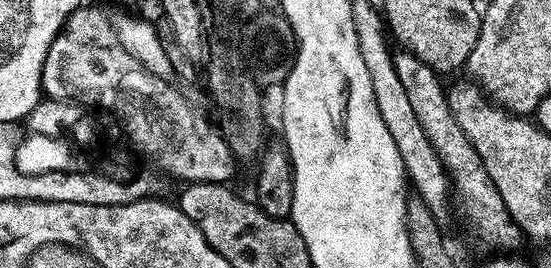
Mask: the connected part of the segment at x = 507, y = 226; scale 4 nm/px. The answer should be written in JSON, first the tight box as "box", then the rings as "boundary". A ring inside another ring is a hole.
{"box":[393,52,524,251],"boundary":[[[396,52],[393,61],[394,69],[407,91],[415,117],[423,129],[423,133],[436,149],[436,153],[449,175],[458,208],[460,205],[468,225],[485,246],[493,249],[501,247],[503,249],[500,250],[503,251],[515,251],[521,241],[524,241],[524,234],[509,215],[504,200],[501,199],[501,193],[497,191],[488,171],[481,163],[481,157],[477,155],[476,149],[469,143],[469,139],[461,131],[461,127],[457,126],[452,109],[448,105],[446,88],[439,81],[440,76],[410,52]]]}

